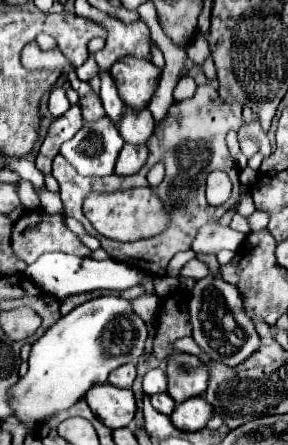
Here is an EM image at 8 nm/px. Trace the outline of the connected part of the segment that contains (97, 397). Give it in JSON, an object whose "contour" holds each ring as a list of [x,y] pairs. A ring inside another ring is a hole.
{"contour":[[[109,383],[95,385],[85,393],[85,401],[91,407],[93,415],[111,429],[127,427],[133,419],[137,405],[131,389],[117,389]]]}

